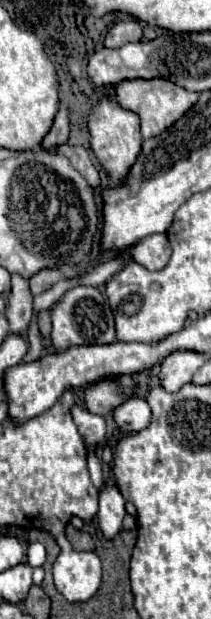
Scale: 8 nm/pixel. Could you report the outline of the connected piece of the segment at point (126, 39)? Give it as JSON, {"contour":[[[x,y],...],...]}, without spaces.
{"contour":[[[136,19],[120,21],[108,31],[104,45],[106,47],[120,47],[126,43],[136,43],[136,41],[142,41],[142,33],[144,33],[142,25]]]}

